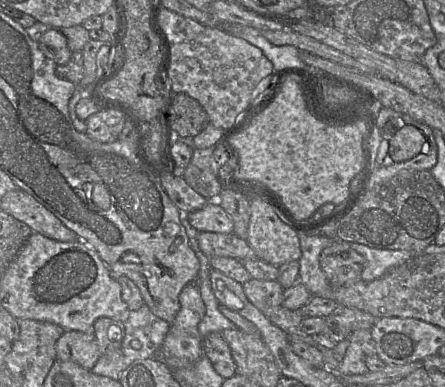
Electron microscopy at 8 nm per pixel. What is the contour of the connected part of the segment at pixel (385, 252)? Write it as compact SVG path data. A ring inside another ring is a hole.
M350 242L350 247L354 249L356 252L358 252L360 255L362 255L365 259L365 267L361 274L361 279L364 281L372 281L378 279L382 277L385 273L387 273L390 269L393 269L399 265L404 264L406 261L417 256L418 254L423 254L411 252L408 250L376 249L353 242Z

